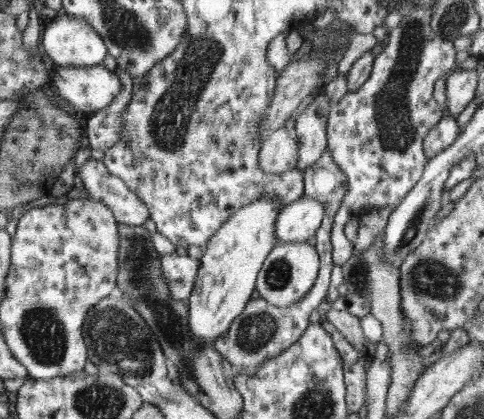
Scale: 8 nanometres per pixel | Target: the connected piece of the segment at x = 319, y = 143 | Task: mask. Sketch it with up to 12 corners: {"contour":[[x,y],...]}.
{"contour":[[324,94],[295,115],[296,171],[325,152],[331,104]]}

